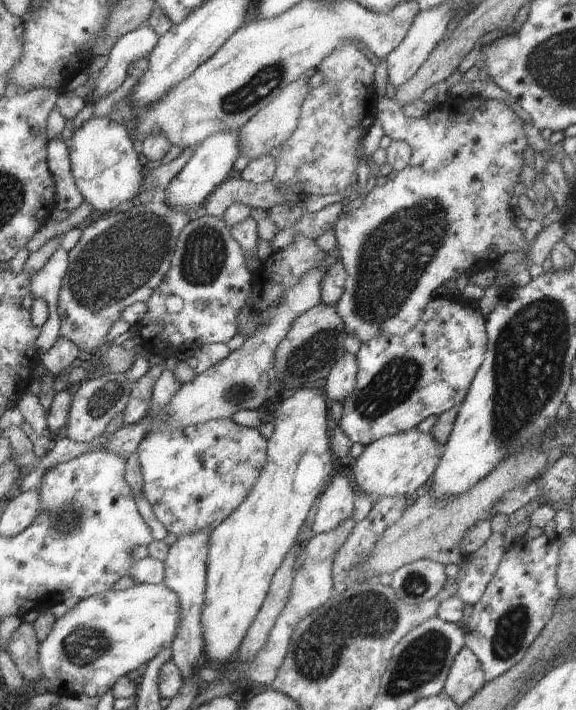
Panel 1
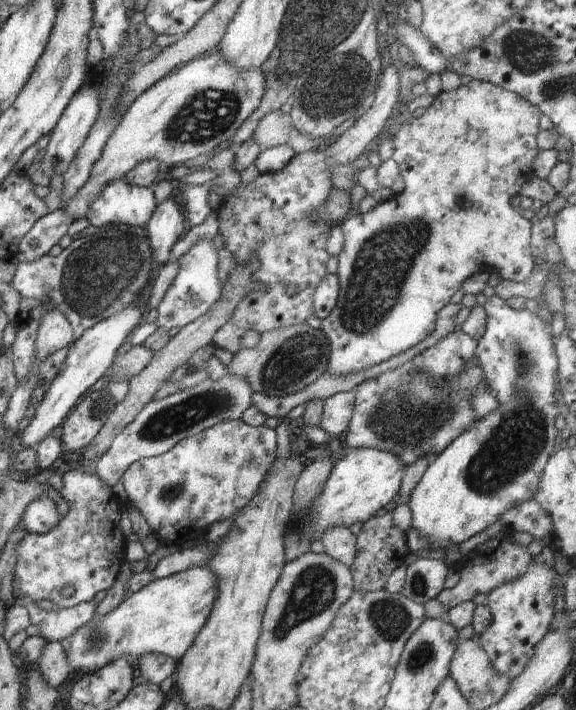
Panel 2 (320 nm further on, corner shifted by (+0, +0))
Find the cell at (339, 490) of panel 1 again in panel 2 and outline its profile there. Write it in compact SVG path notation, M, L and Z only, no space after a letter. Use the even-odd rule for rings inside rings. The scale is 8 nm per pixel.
M330 527L326 532L316 533L314 538L320 540L325 553L330 558L345 564L348 568L356 558L356 536L346 527Z

